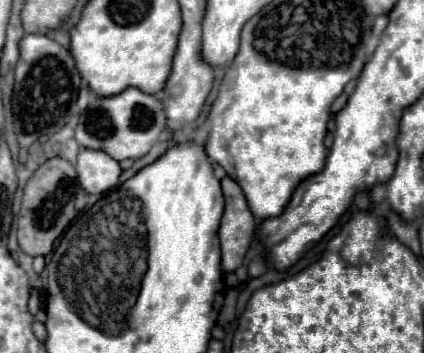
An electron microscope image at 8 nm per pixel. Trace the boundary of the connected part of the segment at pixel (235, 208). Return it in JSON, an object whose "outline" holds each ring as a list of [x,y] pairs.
{"outline":[[[225,176],[221,180],[221,190],[225,198],[225,212],[219,226],[221,268],[223,272],[235,272],[245,258],[257,222],[235,180]]]}

